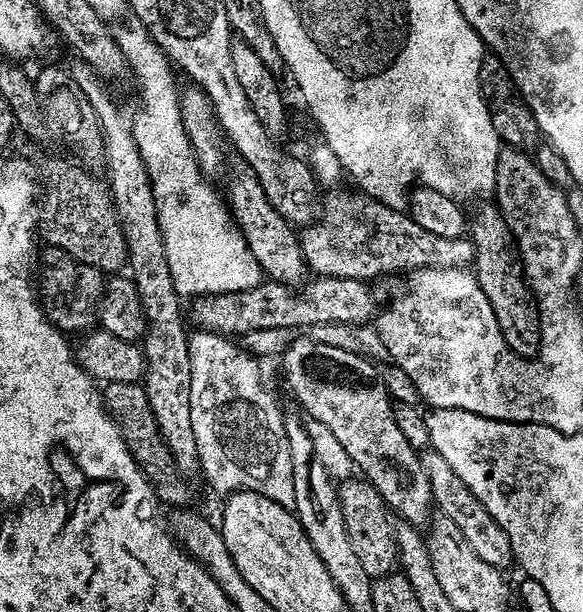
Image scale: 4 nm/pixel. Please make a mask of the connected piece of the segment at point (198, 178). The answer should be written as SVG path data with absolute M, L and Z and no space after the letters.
M139 29L128 30L122 37L122 45L124 47L124 56L128 59L128 65L134 71L140 70L140 107L136 110L136 115L131 115L130 125L132 128L132 135L134 136L134 144L138 146L138 152L142 156L142 164L146 166L146 172L151 180L151 188L155 198L156 212L159 218L159 228L162 232L163 243L166 246L167 264L170 267L171 279L174 281L174 288L179 292L182 298L197 298L202 296L211 296L220 293L238 293L240 291L248 291L253 289L257 284L264 280L261 267L259 266L254 254L250 252L250 248L245 242L245 238L241 235L238 229L235 228L231 215L227 209L226 204L223 202L221 195L214 192L213 188L206 183L207 179L200 165L196 160L196 153L194 152L190 140L186 136L186 128L182 124L182 114L180 112L180 93L176 80L172 76L174 67L168 58L165 56L164 51L160 49L153 38L149 34L141 32Z

